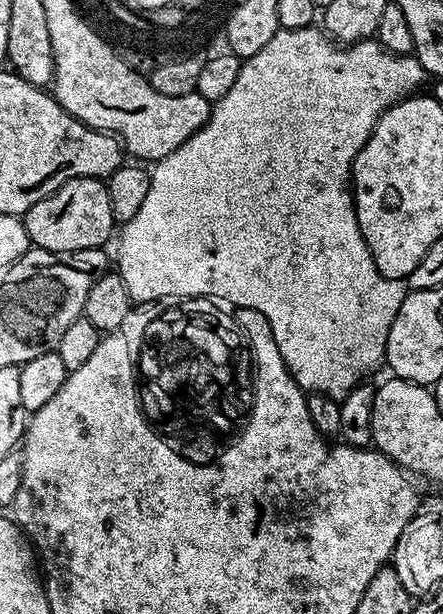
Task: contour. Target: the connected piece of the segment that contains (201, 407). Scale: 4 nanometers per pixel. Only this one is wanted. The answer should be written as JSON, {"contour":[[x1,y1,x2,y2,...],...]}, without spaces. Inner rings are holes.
{"contour":[[163,297,157,301,139,302,124,321,122,332,126,343,130,343,130,355,132,362,136,365,136,387,144,415,148,418,148,424,157,431,163,430,166,435,160,436,160,445,164,445,164,449,168,449,168,453,172,453,172,457,180,457,180,461,184,461,184,465,192,465,192,469,216,469,216,465,220,465,220,461,224,461,224,457,228,457,228,453,232,453,232,449,236,449,236,445,240,445,240,441,244,441,244,433,248,433,248,429,252,429,252,417,256,417,256,401,260,401,260,397,256,397,256,393,260,393,260,389,256,389,256,385,260,385,260,365,256,365,256,341,252,341,252,337,248,337,248,329,244,329,244,321,240,321,242,311,242,307,230,303,225,297],[200,433,210,435,214,441,214,453,206,461,194,461,192,457,186,455,186,447]]}

